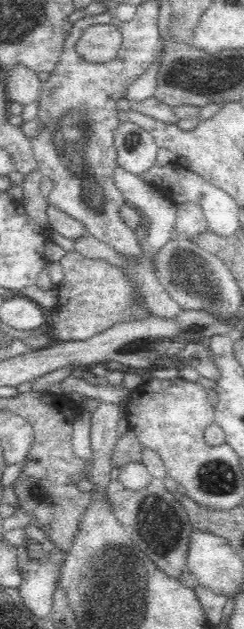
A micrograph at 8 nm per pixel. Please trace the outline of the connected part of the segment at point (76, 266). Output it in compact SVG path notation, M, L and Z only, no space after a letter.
M67 251L59 259L59 265L63 267L63 279L57 285L59 301L49 319L49 337L53 341L85 341L117 323L145 321L151 317L147 305L135 305L135 287L129 285L125 273L105 259L89 259L77 251Z

